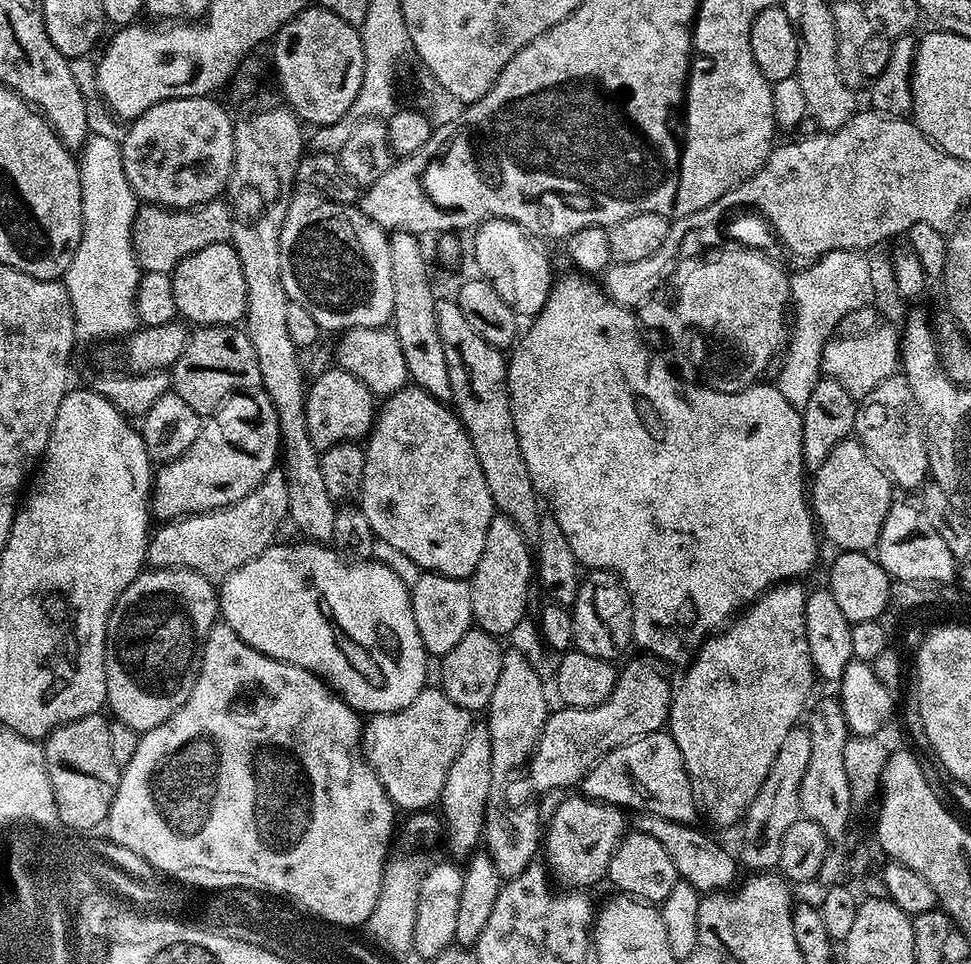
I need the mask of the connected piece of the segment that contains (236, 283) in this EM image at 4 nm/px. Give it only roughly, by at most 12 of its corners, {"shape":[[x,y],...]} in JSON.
{"shape":[[223,242],[175,265],[174,302],[189,325],[248,314],[245,261]]}

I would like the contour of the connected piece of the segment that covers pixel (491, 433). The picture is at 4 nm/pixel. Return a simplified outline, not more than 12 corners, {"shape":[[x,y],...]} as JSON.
{"shape":[[436,306],[451,403],[497,509],[536,528],[511,417],[509,361],[462,314]]}

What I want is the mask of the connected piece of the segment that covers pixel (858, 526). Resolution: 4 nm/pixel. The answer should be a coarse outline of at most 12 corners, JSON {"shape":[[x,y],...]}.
{"shape":[[856,438],[815,469],[810,507],[844,552],[877,547],[893,479]]}

